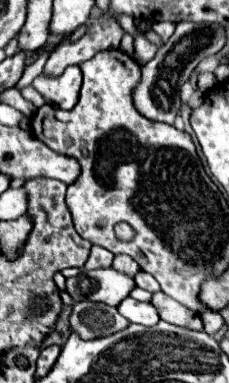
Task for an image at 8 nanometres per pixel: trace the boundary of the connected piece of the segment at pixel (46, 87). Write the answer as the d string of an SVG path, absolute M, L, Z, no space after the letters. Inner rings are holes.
M76 64L68 66L56 79L41 74L32 82L32 86L44 96L48 104L64 110L70 110L76 104L81 84L82 73Z

